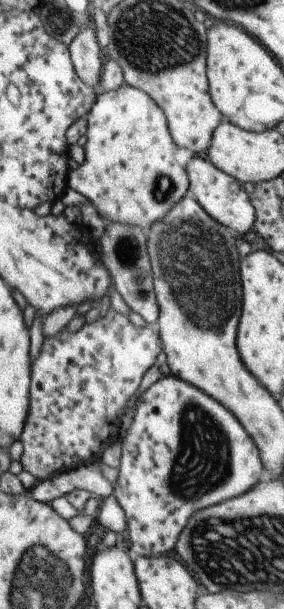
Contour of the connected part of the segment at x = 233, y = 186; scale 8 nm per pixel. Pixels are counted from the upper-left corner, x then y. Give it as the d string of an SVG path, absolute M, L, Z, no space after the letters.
M191 155L184 166L188 178L187 192L199 203L199 206L219 224L234 230L239 238L251 230L254 221L254 208L249 202L242 184L232 176L214 167L200 155Z

